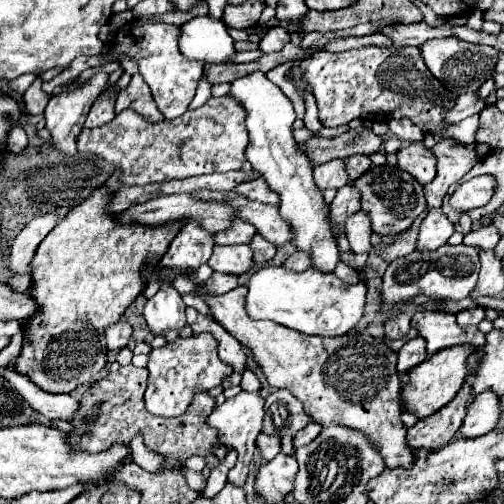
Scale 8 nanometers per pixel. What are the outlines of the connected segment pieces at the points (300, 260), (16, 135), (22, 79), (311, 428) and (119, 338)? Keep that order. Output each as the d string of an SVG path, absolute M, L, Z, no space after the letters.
M296 252L288 257L284 262L284 267L287 269L302 272L311 266L311 259L306 252Z
M15 126L15 130L11 130L11 134L7 136L7 152L21 152L27 146L27 132L23 130L23 126Z
M25 74L25 76L19 76L17 80L13 80L13 82L9 82L9 86L13 88L13 90L17 90L19 94L23 94L29 86L31 86L31 82L35 80L37 76L35 74Z
M309 422L299 434L295 434L295 438L293 438L293 446L295 446L295 448L307 446L319 432L321 432L321 426L319 426L317 422Z
M125 320L109 326L107 332L105 332L107 348L109 350L121 350L121 348L125 348L129 344L129 340L131 340L131 334L133 334L133 326L129 322L125 322Z

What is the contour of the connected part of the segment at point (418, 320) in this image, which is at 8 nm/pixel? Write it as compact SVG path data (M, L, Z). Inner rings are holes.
M415 312L411 324L419 332L419 336L425 338L429 354L459 344L471 344L475 348L481 348L485 342L485 336L475 326L459 328L455 316L447 312Z

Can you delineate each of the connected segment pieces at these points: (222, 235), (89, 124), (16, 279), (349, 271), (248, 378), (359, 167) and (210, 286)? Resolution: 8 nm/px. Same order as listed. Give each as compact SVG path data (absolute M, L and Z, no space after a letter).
M233 220L231 226L215 234L215 244L247 244L255 234L255 228L243 220Z
M97 100L93 106L91 106L91 110L89 110L89 114L87 114L87 120L85 120L85 128L95 128L95 126L103 126L103 124L107 124L113 116L115 116L115 112L113 112L113 100Z
M27 274L13 276L13 278L7 280L7 286L9 286L13 292L27 292L29 284L31 284L31 276L27 276Z
M343 262L337 264L337 268L335 268L335 276L337 276L339 280L343 280L343 282L351 282L351 284L357 282L357 272L355 272L353 268L345 266Z
M247 369L242 374L240 383L242 390L247 392L257 392L261 389L261 383L258 380L254 371Z
M361 154L343 158L343 162L345 162L345 166L347 166L347 174L349 174L349 178L357 178L357 174L361 176L361 174L371 166L371 160L369 160L367 156L361 156Z
M213 272L213 276L209 280L205 280L205 286L207 286L207 292L209 294L223 294L223 292L229 292L237 286L237 276L231 276L231 274L219 274L219 272Z

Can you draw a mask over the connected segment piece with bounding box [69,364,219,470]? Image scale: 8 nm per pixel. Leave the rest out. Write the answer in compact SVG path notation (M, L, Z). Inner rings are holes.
M133 364L121 366L119 372L107 374L105 378L93 382L81 398L81 408L73 418L75 430L69 434L71 444L77 450L99 452L107 450L115 440L129 444L131 438L141 432L145 436L145 446L153 452L161 452L165 456L167 468L175 468L179 462L183 464L189 456L203 456L209 470L219 464L219 458L213 454L217 434L207 426L207 416L215 408L215 400L205 392L195 394L191 410L181 414L179 418L159 418L145 410L143 392L147 384L147 368L135 368Z

